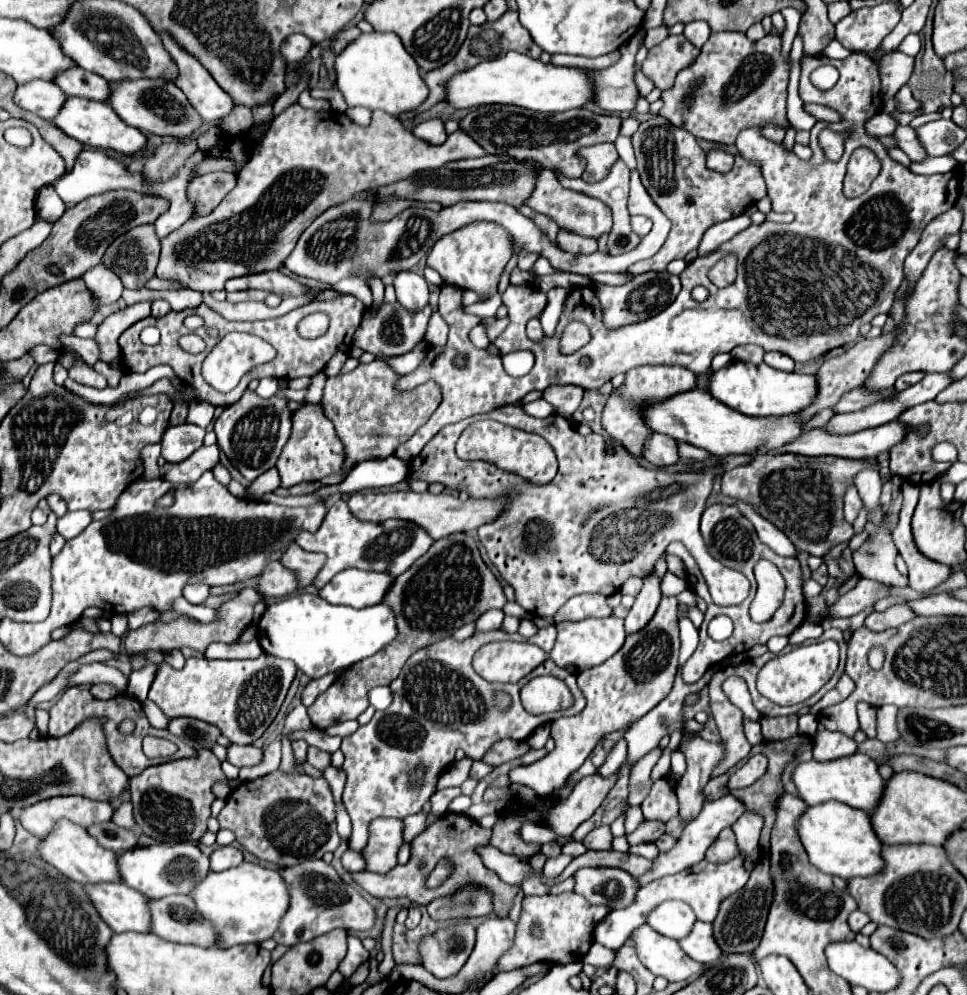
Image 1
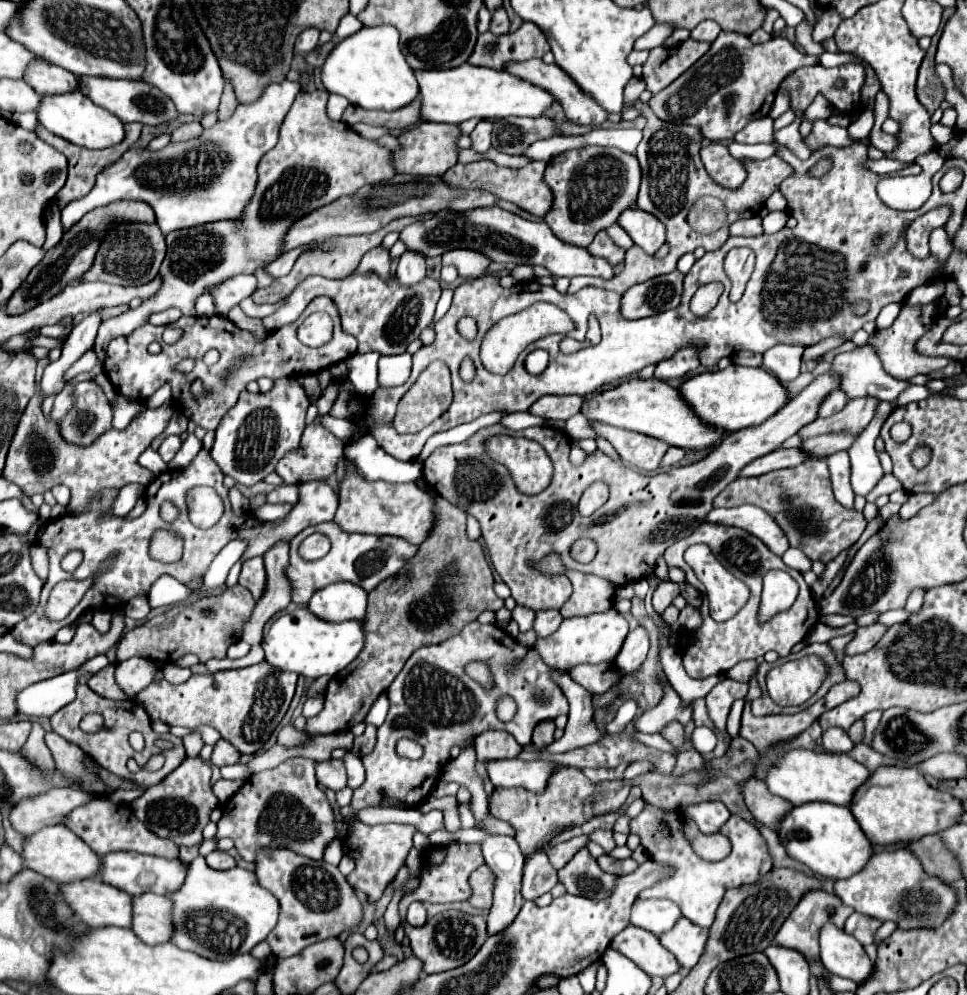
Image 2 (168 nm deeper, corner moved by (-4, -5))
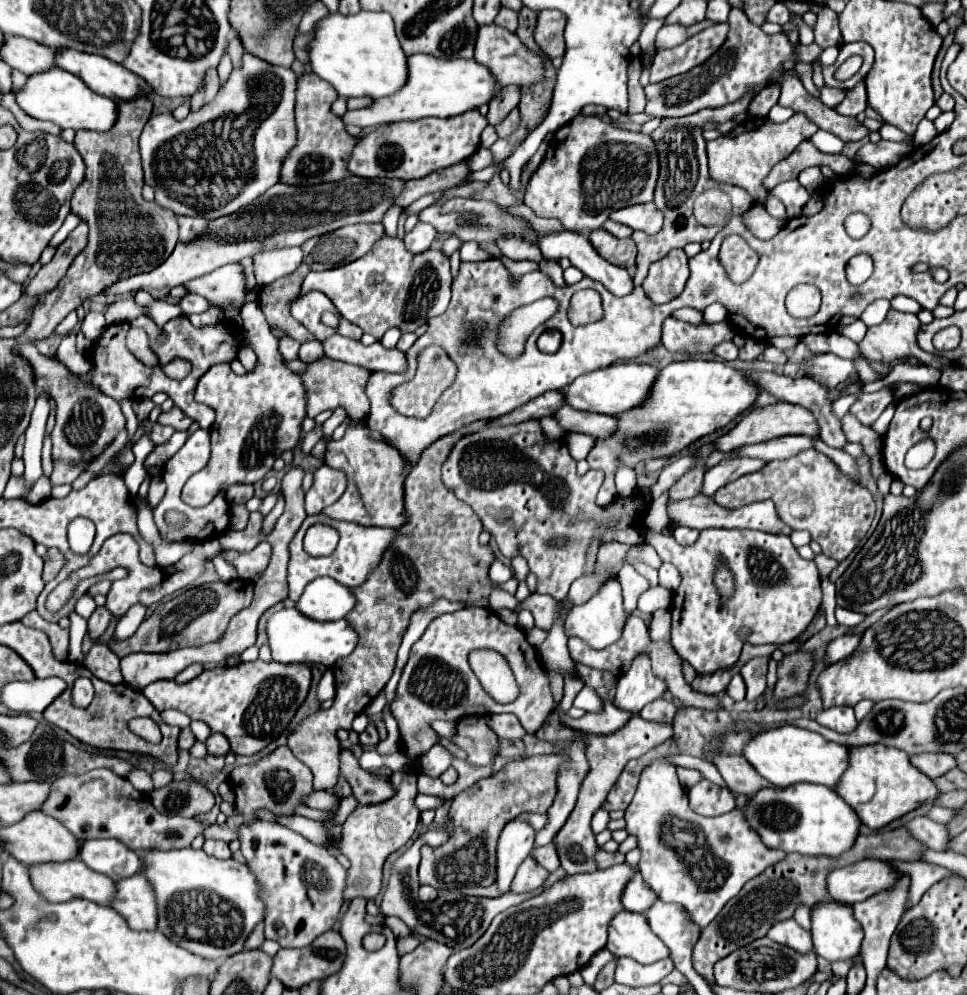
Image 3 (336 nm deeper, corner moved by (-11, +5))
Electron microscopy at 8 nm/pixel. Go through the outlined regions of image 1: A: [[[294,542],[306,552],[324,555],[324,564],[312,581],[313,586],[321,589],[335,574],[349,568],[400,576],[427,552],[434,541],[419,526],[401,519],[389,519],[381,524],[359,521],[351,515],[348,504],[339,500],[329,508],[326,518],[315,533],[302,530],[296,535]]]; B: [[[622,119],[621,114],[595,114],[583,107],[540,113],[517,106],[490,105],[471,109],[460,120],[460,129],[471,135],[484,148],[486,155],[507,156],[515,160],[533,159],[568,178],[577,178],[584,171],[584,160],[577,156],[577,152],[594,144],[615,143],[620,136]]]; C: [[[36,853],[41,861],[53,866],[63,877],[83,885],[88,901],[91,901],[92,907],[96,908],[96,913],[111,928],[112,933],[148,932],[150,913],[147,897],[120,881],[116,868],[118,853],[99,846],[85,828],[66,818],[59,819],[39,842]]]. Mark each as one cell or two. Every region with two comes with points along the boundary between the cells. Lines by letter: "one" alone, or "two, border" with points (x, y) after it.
A: one
B: one
C: two, border (119, 881), (87, 882), (83, 885)

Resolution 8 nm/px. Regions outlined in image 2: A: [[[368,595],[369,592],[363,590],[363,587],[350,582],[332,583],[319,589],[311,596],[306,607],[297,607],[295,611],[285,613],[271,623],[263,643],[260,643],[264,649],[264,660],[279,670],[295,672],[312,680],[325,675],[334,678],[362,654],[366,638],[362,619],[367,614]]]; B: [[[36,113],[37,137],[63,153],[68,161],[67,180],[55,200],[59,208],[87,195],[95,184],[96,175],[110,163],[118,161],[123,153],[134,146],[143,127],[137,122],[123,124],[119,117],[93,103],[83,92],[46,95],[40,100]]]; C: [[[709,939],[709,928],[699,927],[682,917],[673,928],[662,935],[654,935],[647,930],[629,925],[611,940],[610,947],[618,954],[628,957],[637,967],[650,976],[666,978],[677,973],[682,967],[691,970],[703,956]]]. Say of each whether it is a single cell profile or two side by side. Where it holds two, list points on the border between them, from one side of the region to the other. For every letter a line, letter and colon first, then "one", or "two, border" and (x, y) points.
A: two, border (307, 606), (312, 613), (328, 621), (342, 621), (351, 618), (361, 620)
B: two, border (39, 121), (51, 133), (92, 149), (107, 148), (118, 143), (125, 134), (124, 124)
C: two, border (658, 935), (658, 940), (674, 956), (681, 967)

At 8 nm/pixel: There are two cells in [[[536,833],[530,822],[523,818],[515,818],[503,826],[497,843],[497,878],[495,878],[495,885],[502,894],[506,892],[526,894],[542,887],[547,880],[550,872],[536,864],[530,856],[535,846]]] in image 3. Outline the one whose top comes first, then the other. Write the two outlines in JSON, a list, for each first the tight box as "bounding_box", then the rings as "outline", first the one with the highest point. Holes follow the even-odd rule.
[{"bounding_box":[495,818,535,894],"outline":[[[515,818],[503,826],[497,843],[497,878],[495,885],[502,894],[509,892],[516,870],[535,846],[534,830],[530,822]]]},{"bounding_box":[509,856,549,894],"outline":[[[528,856],[516,870],[516,876],[512,881],[509,892],[526,894],[542,887],[549,876],[549,871],[536,864],[532,856]]]}]

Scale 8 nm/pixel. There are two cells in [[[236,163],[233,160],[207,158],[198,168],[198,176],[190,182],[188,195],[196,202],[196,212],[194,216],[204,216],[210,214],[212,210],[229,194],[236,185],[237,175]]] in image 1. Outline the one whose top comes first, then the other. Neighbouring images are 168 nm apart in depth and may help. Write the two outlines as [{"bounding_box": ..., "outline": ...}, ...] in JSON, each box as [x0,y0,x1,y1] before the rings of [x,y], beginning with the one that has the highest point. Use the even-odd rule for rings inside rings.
[{"bounding_box":[198,158,236,175],"outline":[[[207,158],[198,168],[198,175],[203,173],[211,173],[215,171],[224,171],[234,173],[236,171],[236,163],[233,160]]]},{"bounding_box":[188,171,237,216],"outline":[[[215,171],[194,177],[188,187],[188,195],[196,202],[194,216],[210,214],[229,194],[237,182],[236,173]]]}]

